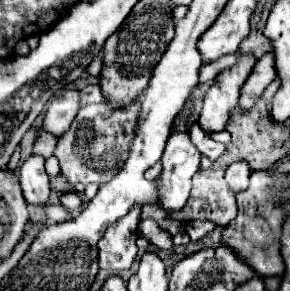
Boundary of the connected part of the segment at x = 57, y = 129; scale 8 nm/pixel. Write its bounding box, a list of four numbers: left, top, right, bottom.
[42,89,80,137]

